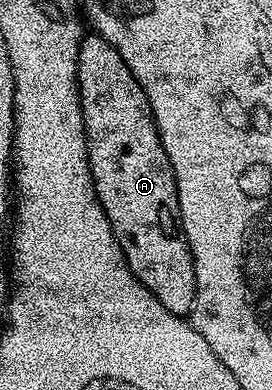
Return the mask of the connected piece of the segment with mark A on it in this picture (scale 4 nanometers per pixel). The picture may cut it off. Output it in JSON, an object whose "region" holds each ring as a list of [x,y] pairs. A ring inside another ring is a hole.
{"region":[[[97,34],[83,36],[77,57],[77,77],[93,185],[109,217],[109,225],[125,253],[129,269],[139,278],[141,285],[145,285],[145,289],[149,289],[149,293],[153,293],[153,297],[169,309],[169,313],[190,316],[197,293],[195,266],[183,223],[179,219],[175,170],[163,148],[149,101],[133,73],[129,73],[129,65],[121,61],[121,53]]]}

